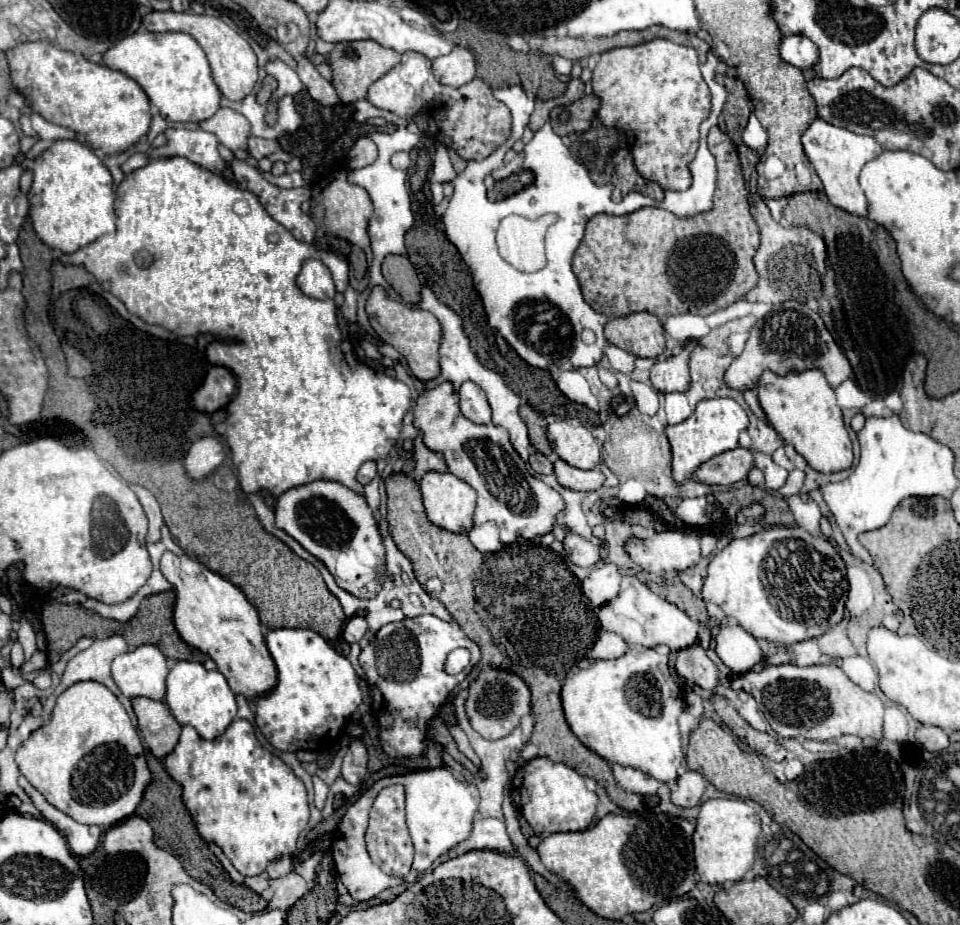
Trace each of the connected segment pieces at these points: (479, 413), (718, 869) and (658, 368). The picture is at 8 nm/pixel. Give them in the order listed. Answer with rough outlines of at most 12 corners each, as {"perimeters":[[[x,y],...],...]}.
{"perimeters":[[[465,382],[459,388],[461,414],[491,424],[485,392]],[[741,798],[701,804],[700,881],[753,880],[761,820]],[[685,346],[671,358],[657,360],[651,384],[667,392],[689,388],[689,354]]]}

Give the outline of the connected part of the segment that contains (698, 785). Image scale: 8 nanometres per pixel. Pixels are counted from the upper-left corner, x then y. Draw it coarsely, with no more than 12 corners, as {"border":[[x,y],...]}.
{"border":[[685,770],[671,790],[671,802],[697,806],[705,790],[699,772]]}

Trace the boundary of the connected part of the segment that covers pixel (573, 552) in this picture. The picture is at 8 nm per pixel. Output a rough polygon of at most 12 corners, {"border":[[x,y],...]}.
{"border":[[579,534],[565,538],[571,562],[591,568],[599,562],[599,548]]}

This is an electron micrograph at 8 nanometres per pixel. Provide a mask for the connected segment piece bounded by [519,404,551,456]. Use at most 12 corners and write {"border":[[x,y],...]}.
{"border":[[529,404],[519,406],[535,450],[549,456],[545,418]]}

